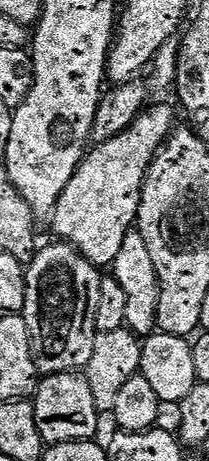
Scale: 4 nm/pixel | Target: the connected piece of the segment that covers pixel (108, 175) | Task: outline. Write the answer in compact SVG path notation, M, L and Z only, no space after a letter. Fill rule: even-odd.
M153 105L147 108L120 135L95 144L87 152L85 160L78 168L76 175L70 180L64 195L52 218L52 226L61 240L74 245L92 264L99 267L113 266L114 260L126 246L126 238L130 236L138 219L138 209L142 206L142 190L146 188L146 179L150 176L150 168L162 146L166 144L176 128L174 109L170 105Z

